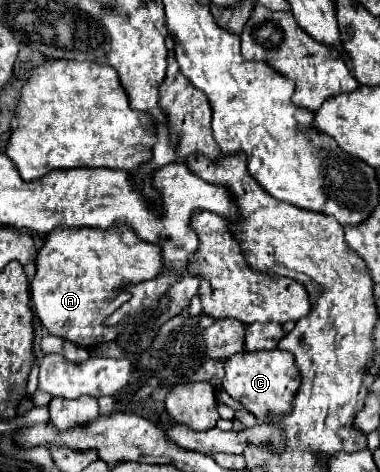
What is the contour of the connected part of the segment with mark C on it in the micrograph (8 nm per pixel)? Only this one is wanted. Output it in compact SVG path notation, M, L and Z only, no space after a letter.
M281 349L261 351L261 353L245 351L225 361L223 389L263 423L289 415L299 387L301 387L301 373L295 365L295 357L289 351Z

